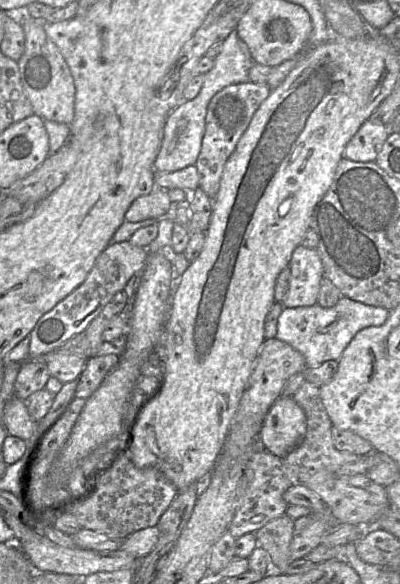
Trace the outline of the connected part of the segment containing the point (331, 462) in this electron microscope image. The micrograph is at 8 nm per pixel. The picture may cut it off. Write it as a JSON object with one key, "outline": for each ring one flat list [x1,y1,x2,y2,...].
{"outline":[[305,380,296,393,292,396,294,401,304,410,307,419,307,430,300,444,293,449,282,460,288,473,294,481,297,481,297,475,300,472,308,470,326,470,338,475,356,475,367,474,375,465,376,451,364,455,340,451,334,445,332,437,332,422,323,405,320,387]]}

